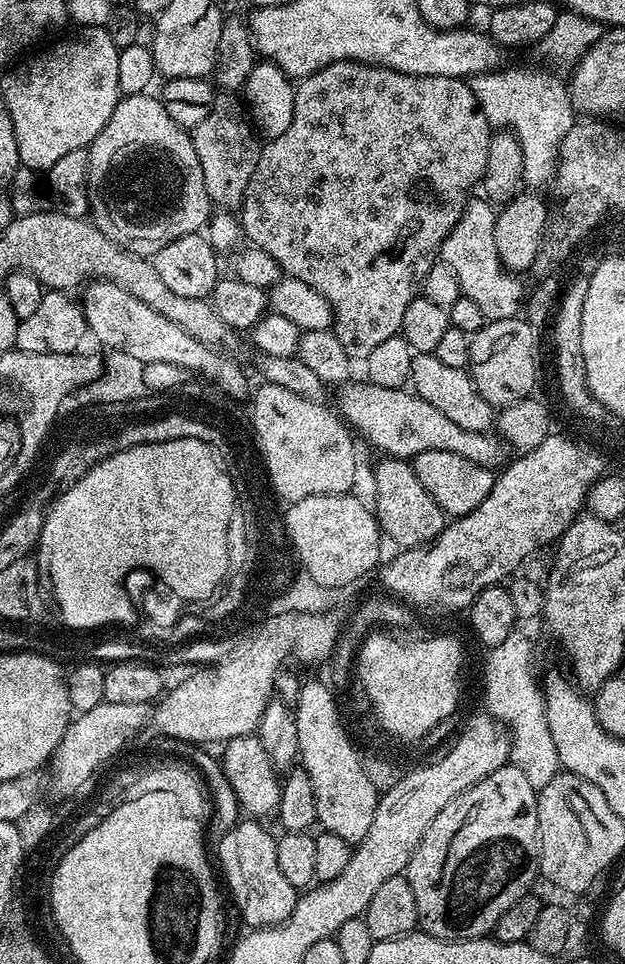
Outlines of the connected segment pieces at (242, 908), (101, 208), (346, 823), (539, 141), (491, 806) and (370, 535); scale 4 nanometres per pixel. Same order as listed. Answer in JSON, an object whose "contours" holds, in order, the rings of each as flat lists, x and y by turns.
{"contours":[[[252,818,241,819,215,845,216,852,220,855,218,868,222,873,223,883,224,880,228,883,228,888,232,891,232,900,236,903,241,918,248,923,249,929,272,928,281,924,283,920,290,918,298,899,298,890,290,886,290,882,286,882,282,869,278,867,274,836,260,824,263,823]],[[141,94,139,96,124,96,120,99,118,106,114,106,114,114,110,114,110,122,106,122,106,126,102,126,102,134,98,134,98,138,94,138,94,142,88,145,86,151,88,154,88,210,90,219,98,230,102,230,102,234,106,234,106,238,110,238,115,244,122,246,122,250,132,252,136,256,155,258,158,250,162,250,170,242,183,236,195,236,209,223,214,205,206,194,206,182,202,178,202,166,198,162,194,142,191,135,182,126,178,126,178,122,174,122,174,118,170,118,170,114,166,114,166,106,155,95]],[[305,679,301,683,294,709,300,747,298,760,306,774,310,774,310,786,314,786,319,827,330,834,338,834,338,838,355,846,362,842,362,838,366,838,366,830,370,830,370,822,374,822,378,793,370,784,370,778,366,778,361,753,345,727,332,694,333,689,324,680]],[[507,68,479,72,471,77,472,93,480,109,496,130,507,130,522,142,525,185,540,183,556,175,560,147,574,123,574,109,567,87,556,76,540,68]],[[509,762,482,778,482,782,470,786,470,790,458,794,458,798,430,822,430,830,426,830,406,869,410,890,414,890,414,902,418,902,419,931,439,940,484,938,518,898,529,895,531,888,528,887,538,880,540,867,540,846,536,839,537,795,538,789,530,786,526,774]],[[351,494,311,496,293,500,287,508,283,521,291,551,299,567,319,585,331,590,344,588,362,579,372,567,375,569,381,563,382,533,375,511,358,498]]]}

